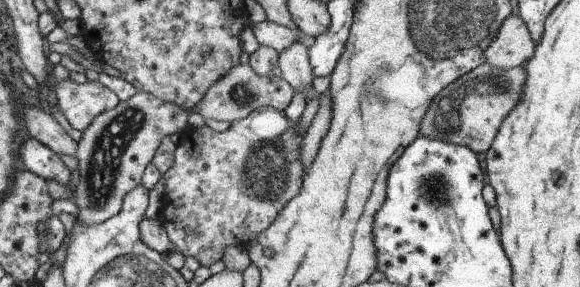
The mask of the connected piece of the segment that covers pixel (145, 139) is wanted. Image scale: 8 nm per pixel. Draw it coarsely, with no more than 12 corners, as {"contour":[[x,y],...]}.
{"contour":[[137,92],[83,130],[75,222],[103,224],[188,110]]}

